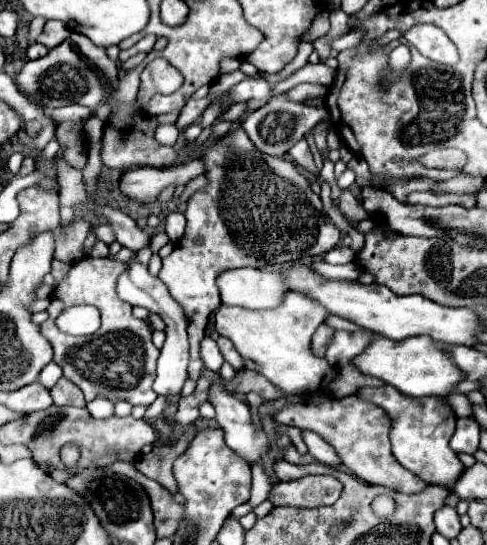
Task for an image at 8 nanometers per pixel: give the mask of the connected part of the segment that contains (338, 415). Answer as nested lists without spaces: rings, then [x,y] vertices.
[[[351,395],[341,399],[329,399],[323,403],[287,403],[283,409],[273,413],[273,419],[277,423],[311,429],[317,435],[321,435],[335,449],[341,463],[365,483],[391,487],[401,493],[423,491],[427,483],[417,475],[413,475],[411,471],[407,471],[405,467],[401,467],[391,453],[389,415],[373,403],[357,403],[357,401],[365,401],[365,399],[361,399],[359,395]]]

